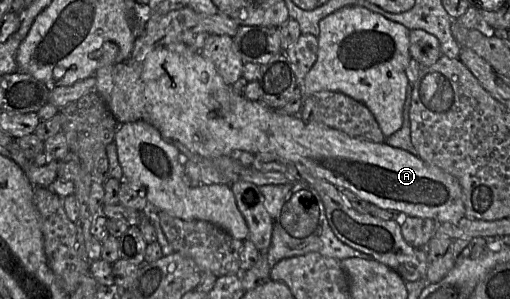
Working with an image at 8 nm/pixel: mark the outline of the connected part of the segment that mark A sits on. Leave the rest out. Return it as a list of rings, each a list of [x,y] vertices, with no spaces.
[[[113,41],[103,43],[102,57],[93,76],[96,79],[95,92],[102,97],[120,124],[145,121],[157,128],[166,139],[177,140],[205,158],[235,155],[234,152],[273,153],[303,165],[311,174],[339,189],[352,191],[361,199],[401,216],[430,218],[439,224],[457,222],[465,216],[462,188],[454,176],[405,150],[353,137],[319,122],[304,121],[299,115],[288,115],[272,109],[261,100],[248,100],[235,93],[200,52],[184,44],[158,46],[142,60],[119,63],[115,61],[118,50],[118,45]]]

